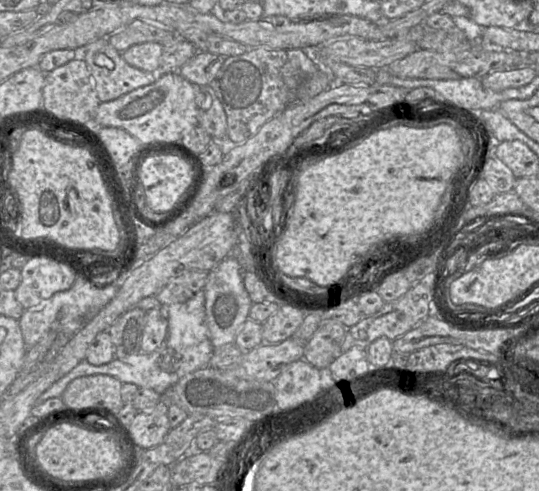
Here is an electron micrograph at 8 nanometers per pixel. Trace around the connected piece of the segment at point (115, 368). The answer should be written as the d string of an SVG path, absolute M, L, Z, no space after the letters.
M199 290L185 302L163 308L167 313L168 329L159 348L151 353L139 352L125 358L114 358L109 363L102 365L92 365L84 359L46 390L38 398L37 404L43 403L49 398L61 397L72 380L94 374L107 374L117 378L122 383L133 383L139 388L150 388L162 395L183 376L208 366L214 352L214 346L209 338L209 329L206 324L204 290Z

